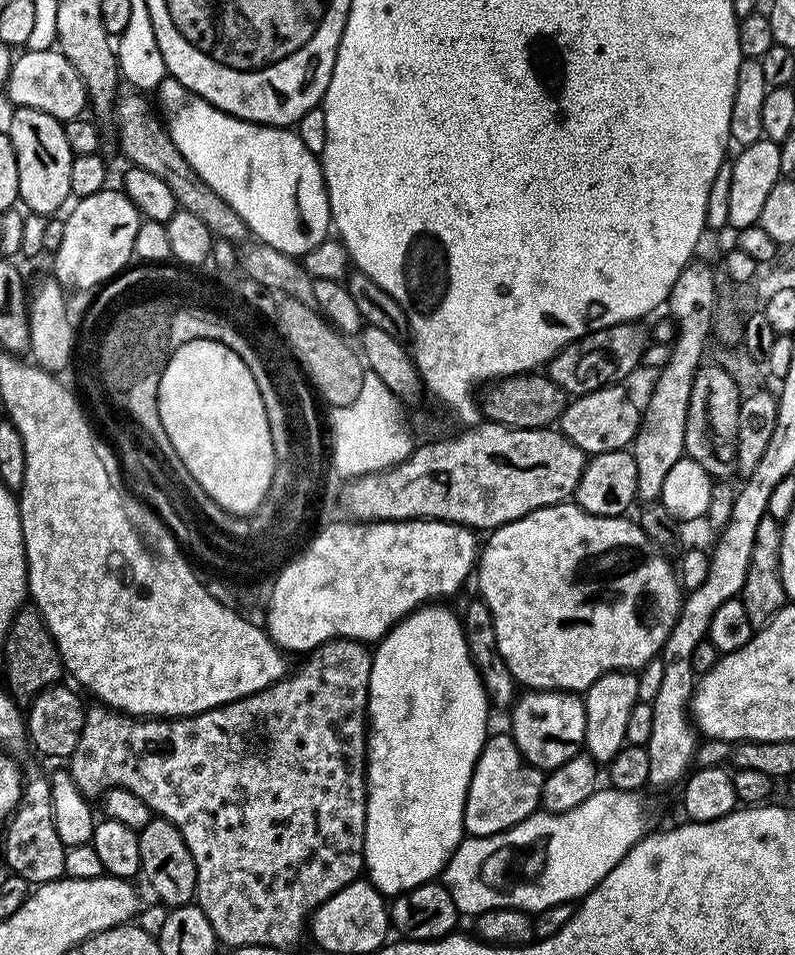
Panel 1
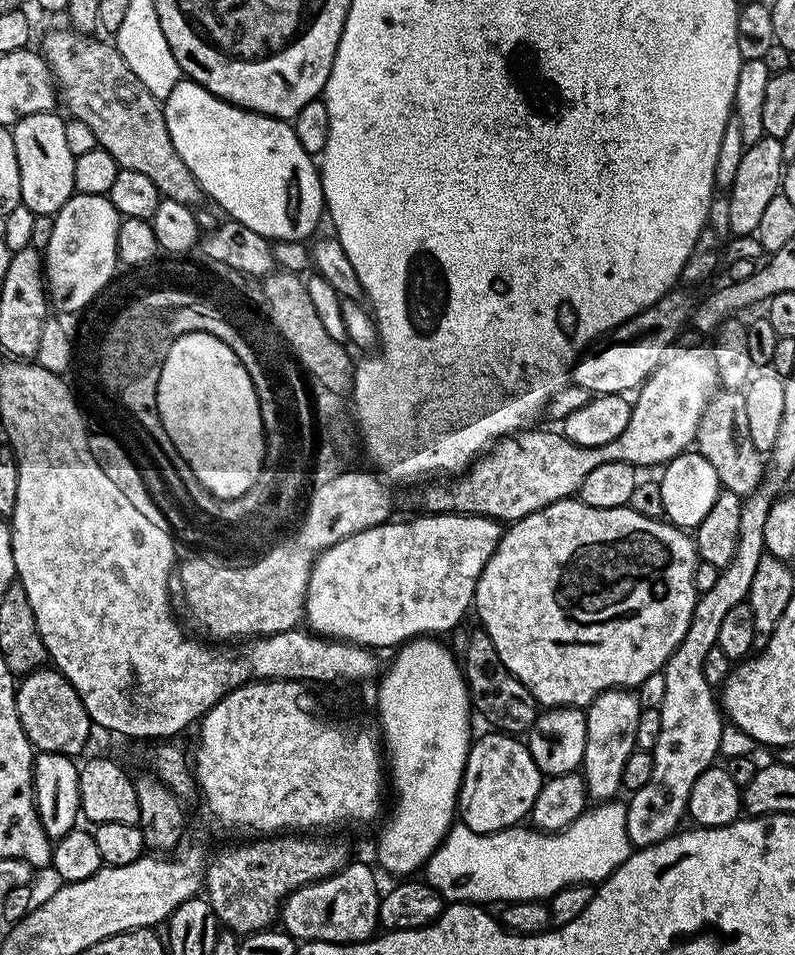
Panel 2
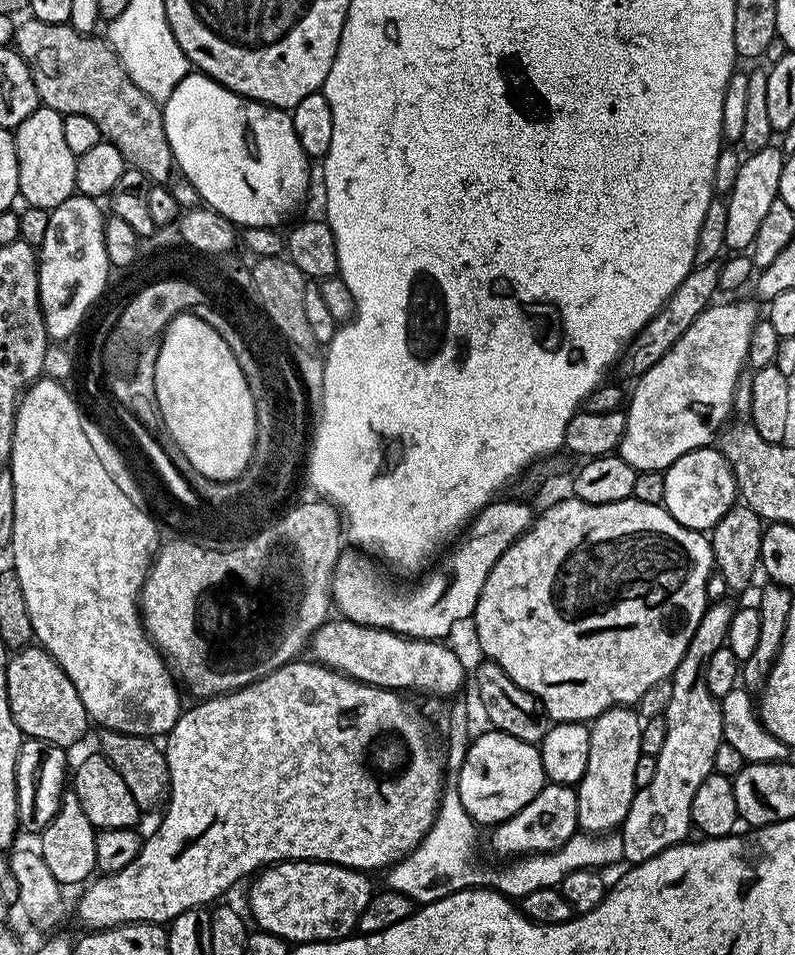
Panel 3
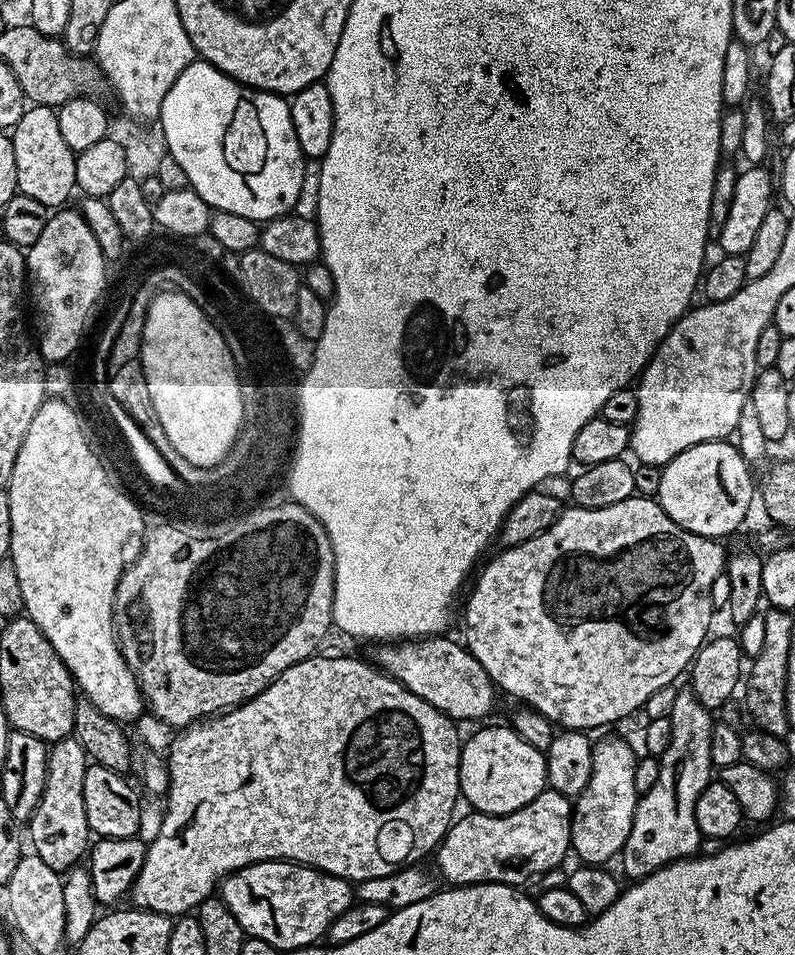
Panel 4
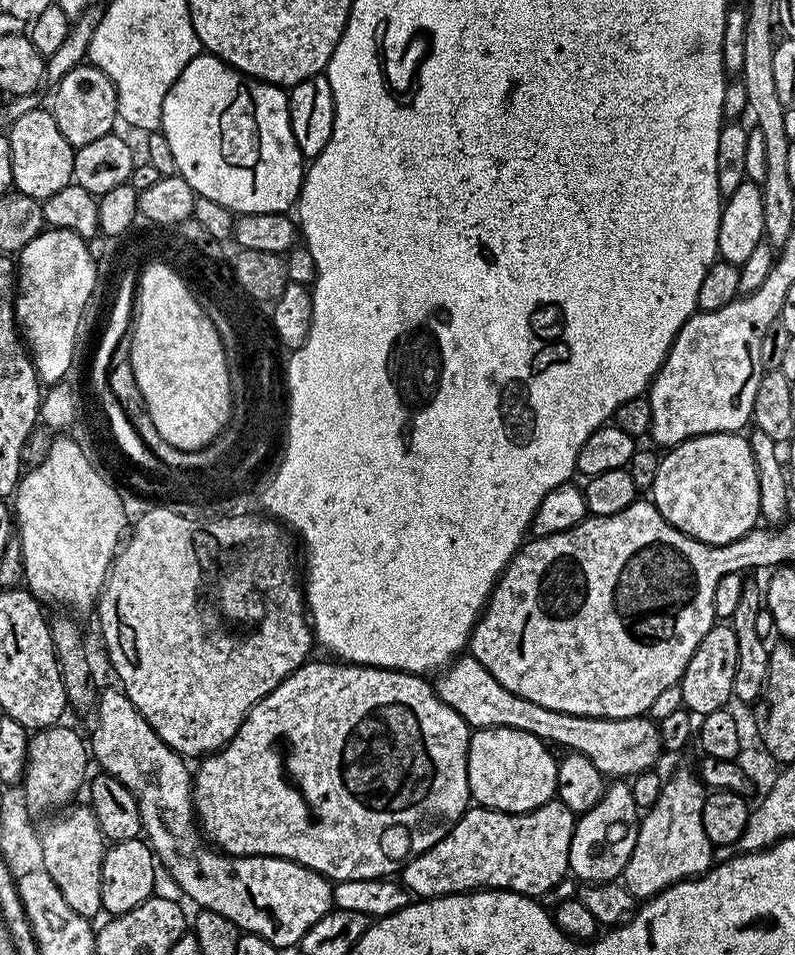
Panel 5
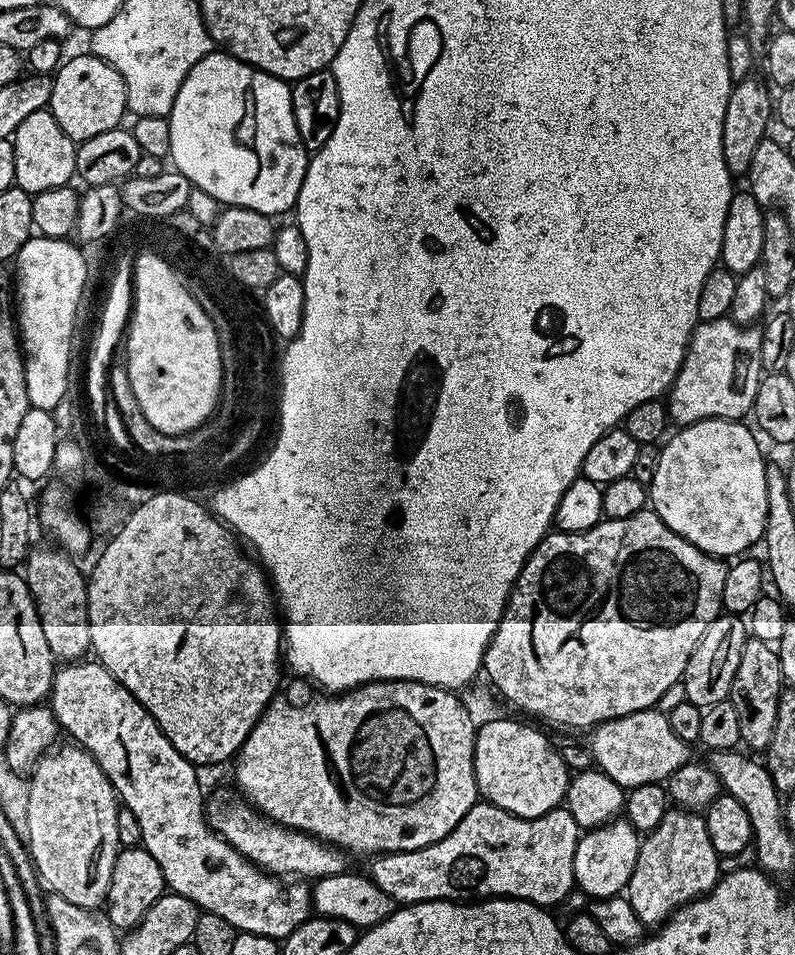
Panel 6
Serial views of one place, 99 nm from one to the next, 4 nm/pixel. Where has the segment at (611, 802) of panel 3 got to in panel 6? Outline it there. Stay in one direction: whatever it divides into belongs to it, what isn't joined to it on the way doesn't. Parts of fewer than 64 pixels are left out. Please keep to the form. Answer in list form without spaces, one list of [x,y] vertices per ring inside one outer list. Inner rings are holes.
[[[624,818],[611,824],[585,831],[578,842],[574,856],[575,885],[591,899],[619,895],[629,882],[638,858],[641,837],[636,828]]]

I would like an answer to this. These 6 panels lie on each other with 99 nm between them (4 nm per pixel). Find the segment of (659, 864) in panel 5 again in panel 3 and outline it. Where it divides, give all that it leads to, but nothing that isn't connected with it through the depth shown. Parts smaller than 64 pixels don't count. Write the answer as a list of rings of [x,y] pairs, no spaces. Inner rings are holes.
[[[727,599],[709,603],[702,614],[702,622],[698,622],[698,630],[694,630],[694,638],[690,638],[690,646],[686,646],[686,654],[682,654],[682,662],[678,662],[670,677],[670,706],[666,706],[663,714],[666,718],[666,743],[656,755],[654,778],[650,778],[645,788],[636,789],[629,813],[618,828],[624,860],[629,865],[641,864],[662,854],[662,850],[685,843],[689,839],[688,832],[693,831],[694,794],[698,786],[712,775],[714,754],[718,754],[718,746],[724,739],[720,701],[710,694],[710,686],[706,686],[706,666],[710,654],[725,647],[728,639],[734,611],[733,605],[728,603]]]

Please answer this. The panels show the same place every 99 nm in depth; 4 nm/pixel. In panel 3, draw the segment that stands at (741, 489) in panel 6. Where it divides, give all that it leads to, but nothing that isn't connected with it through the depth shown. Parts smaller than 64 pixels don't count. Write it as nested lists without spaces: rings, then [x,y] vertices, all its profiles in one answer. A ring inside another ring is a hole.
[[[719,447],[695,448],[682,454],[664,472],[666,494],[663,505],[682,526],[707,533],[737,503],[736,479]]]

